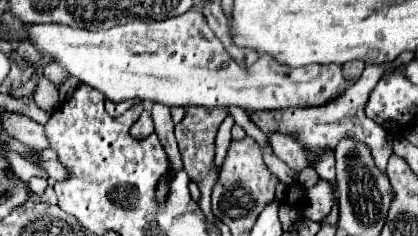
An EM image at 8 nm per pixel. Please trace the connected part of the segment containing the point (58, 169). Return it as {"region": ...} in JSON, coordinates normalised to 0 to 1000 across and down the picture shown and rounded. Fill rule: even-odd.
{"region":[[[103,682],[103,691],[93,691],[112,733],[117,733],[117,750],[127,750],[132,767],[156,767],[160,750],[165,750],[165,725],[141,691],[141,682]]]}

